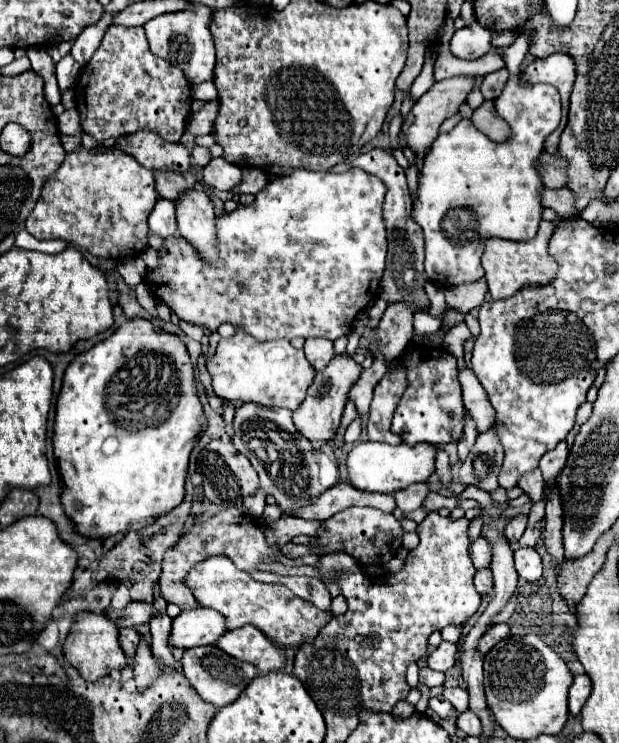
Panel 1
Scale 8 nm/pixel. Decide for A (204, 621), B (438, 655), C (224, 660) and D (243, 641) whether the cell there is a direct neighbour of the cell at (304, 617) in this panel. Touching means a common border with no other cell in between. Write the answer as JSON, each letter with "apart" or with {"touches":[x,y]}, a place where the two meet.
{"A":{"touches":[216,611]},"B":"apart","C":"apart","D":{"touches":[259,631]}}

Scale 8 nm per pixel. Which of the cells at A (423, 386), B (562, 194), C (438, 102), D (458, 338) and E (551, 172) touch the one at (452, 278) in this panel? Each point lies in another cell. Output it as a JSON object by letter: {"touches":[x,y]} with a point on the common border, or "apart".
{"A":"apart","B":{"touches":[539,198]},"C":{"touches":[431,142]},"D":"apart","E":{"touches":[537,168]}}

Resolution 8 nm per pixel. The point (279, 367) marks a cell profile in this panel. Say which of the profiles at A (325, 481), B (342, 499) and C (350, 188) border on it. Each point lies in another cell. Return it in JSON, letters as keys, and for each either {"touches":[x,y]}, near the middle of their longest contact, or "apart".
{"A":{"touches":[268,406]},"B":"apart","C":{"touches":[259,340]}}

